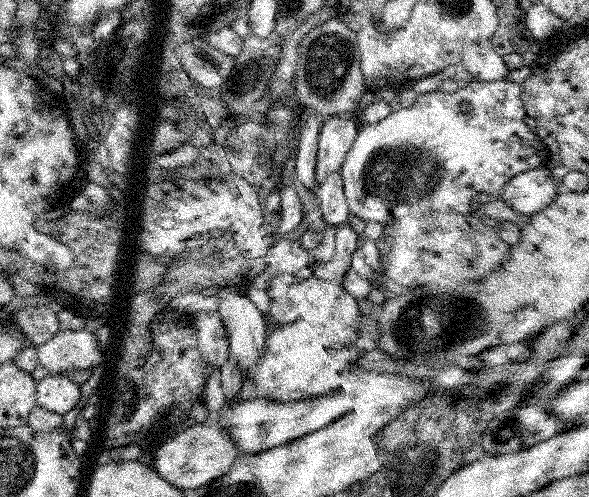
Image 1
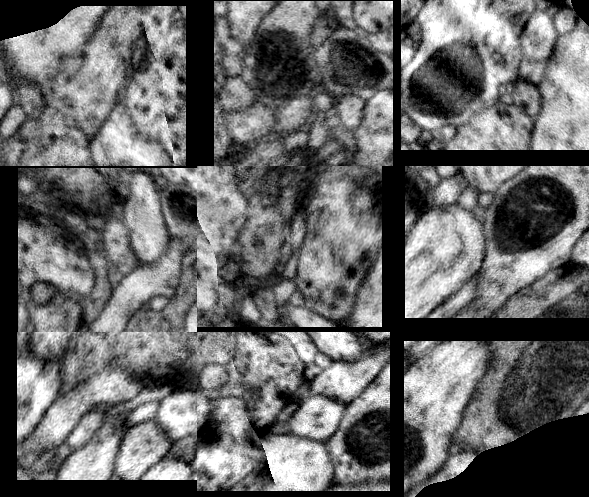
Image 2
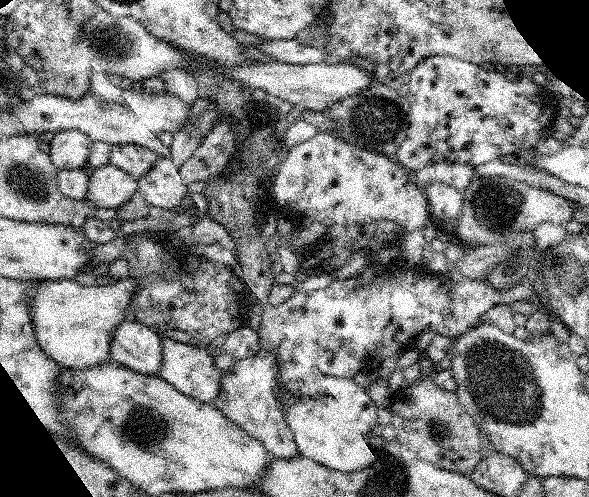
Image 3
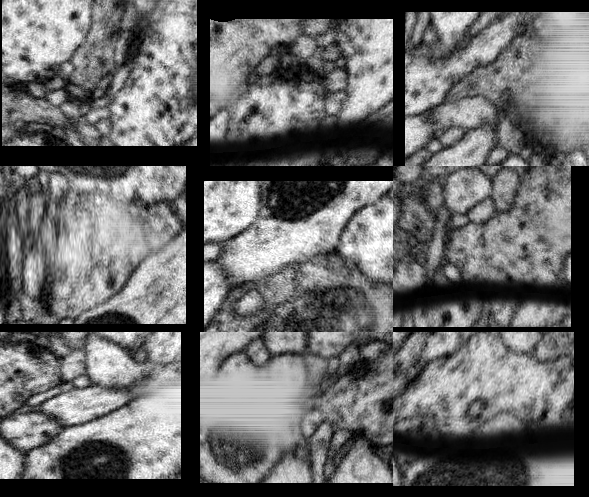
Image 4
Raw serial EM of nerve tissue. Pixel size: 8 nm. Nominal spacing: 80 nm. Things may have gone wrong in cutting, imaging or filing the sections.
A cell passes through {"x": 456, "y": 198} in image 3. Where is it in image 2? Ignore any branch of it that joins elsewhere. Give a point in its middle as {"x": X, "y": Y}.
{"x": 249, "y": 126}

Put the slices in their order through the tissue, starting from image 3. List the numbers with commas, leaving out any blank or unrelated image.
3, 4, 2, 1

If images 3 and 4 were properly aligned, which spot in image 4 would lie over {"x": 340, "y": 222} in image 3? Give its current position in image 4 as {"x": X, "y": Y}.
{"x": 75, "y": 46}

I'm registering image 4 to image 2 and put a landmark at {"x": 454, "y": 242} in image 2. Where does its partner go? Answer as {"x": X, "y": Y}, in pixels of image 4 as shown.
{"x": 230, "y": 196}

